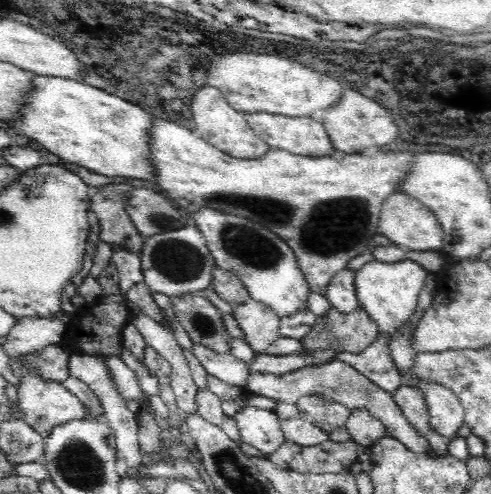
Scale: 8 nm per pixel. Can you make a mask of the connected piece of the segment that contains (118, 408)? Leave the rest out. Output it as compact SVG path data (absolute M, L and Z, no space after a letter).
M72 352L69 360L71 376L80 378L95 392L96 397L102 403L106 411L106 422L115 431L115 442L117 443L117 459L123 461L130 471L138 468L143 463L139 442L140 423L137 414L133 414L126 407L126 400L120 394L114 379L112 378L106 358L94 354Z

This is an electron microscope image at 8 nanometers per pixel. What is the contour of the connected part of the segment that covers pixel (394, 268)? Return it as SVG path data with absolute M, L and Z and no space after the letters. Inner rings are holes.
M408 258L398 262L372 260L364 263L364 266L355 272L359 304L376 319L379 332L394 332L398 323L408 322L412 318L428 274L429 272L420 263Z

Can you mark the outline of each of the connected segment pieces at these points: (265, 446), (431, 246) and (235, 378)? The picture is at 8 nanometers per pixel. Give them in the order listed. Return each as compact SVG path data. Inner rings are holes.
M244 406L235 418L241 442L252 445L261 456L272 454L285 442L278 416L273 411Z
M398 190L384 201L377 232L391 239L398 248L415 251L436 251L442 246L444 238L444 231L432 209Z
M192 342L192 352L201 362L207 374L220 378L235 387L244 386L248 374L251 373L248 371L248 365L232 356L230 352L220 354L199 342Z

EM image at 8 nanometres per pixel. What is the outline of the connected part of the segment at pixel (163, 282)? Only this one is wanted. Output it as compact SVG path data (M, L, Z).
M185 226L175 231L160 233L145 239L141 254L145 283L154 294L178 296L211 287L217 264L208 249L204 235L197 226Z

